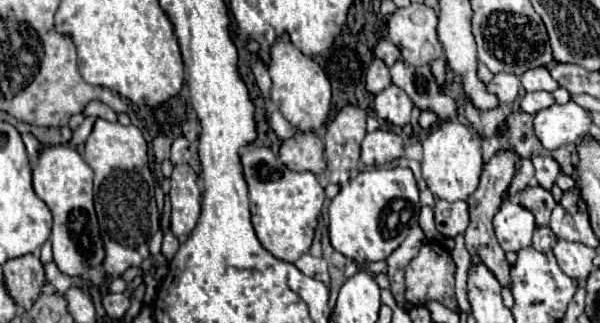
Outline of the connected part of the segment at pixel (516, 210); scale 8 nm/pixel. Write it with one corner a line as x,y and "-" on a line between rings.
503,202
501,210
493,218
495,236
505,252
517,252
531,244
531,236
535,232
533,214
517,202

